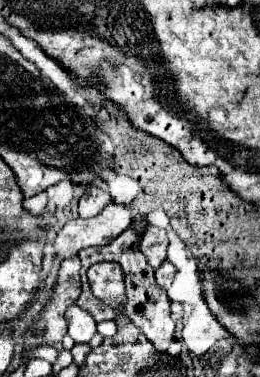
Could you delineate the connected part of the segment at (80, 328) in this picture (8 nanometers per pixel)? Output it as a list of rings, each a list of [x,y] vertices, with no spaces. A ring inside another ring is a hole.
[[[77,304],[69,306],[65,312],[65,320],[69,326],[69,336],[75,342],[89,342],[95,336],[95,320],[91,318],[89,312],[85,312],[83,308],[79,308]]]

